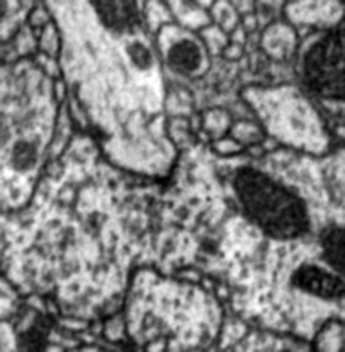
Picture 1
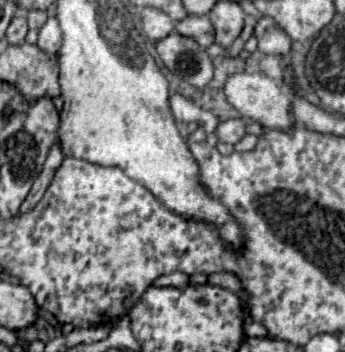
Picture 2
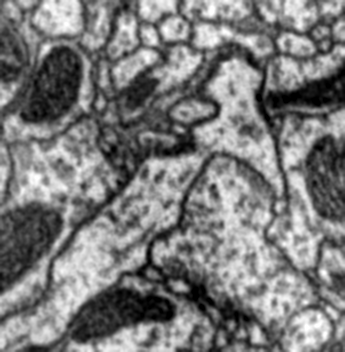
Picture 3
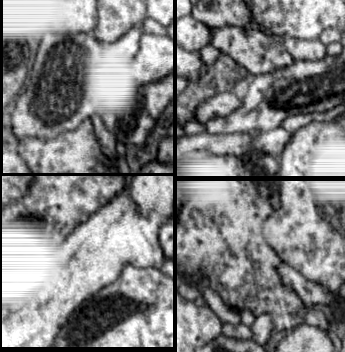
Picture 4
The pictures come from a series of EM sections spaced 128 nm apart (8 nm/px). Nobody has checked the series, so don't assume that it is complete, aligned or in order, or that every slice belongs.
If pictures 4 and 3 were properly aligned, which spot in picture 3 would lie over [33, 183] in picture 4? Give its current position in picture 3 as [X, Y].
[32, 189]

